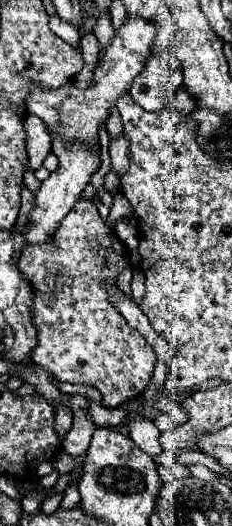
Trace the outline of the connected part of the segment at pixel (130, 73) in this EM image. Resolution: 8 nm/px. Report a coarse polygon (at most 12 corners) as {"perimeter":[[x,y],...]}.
{"perimeter":[[125,17],[91,87],[31,87],[59,167],[27,243],[45,243],[101,165],[99,127],[151,55],[157,25]]}

